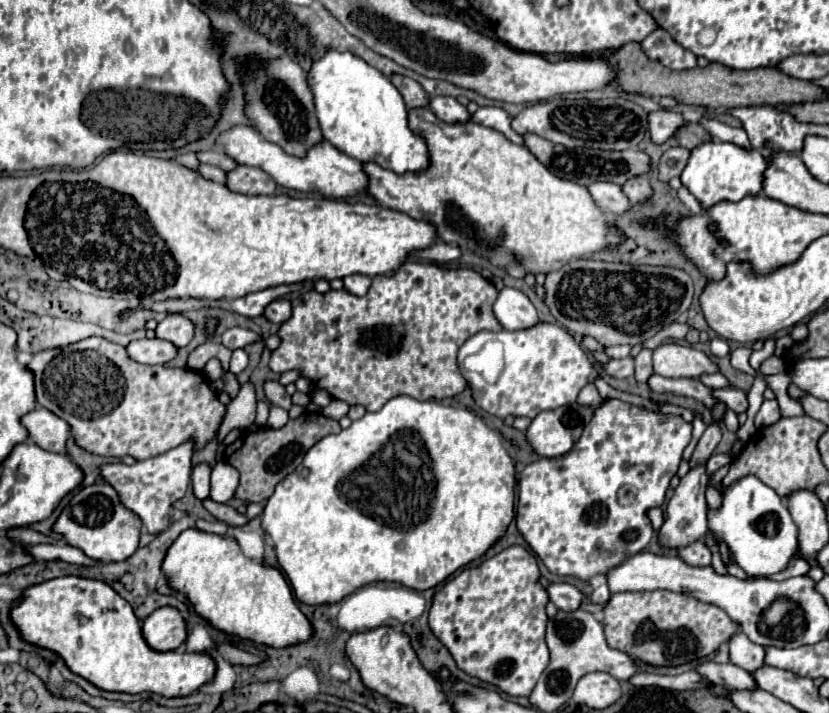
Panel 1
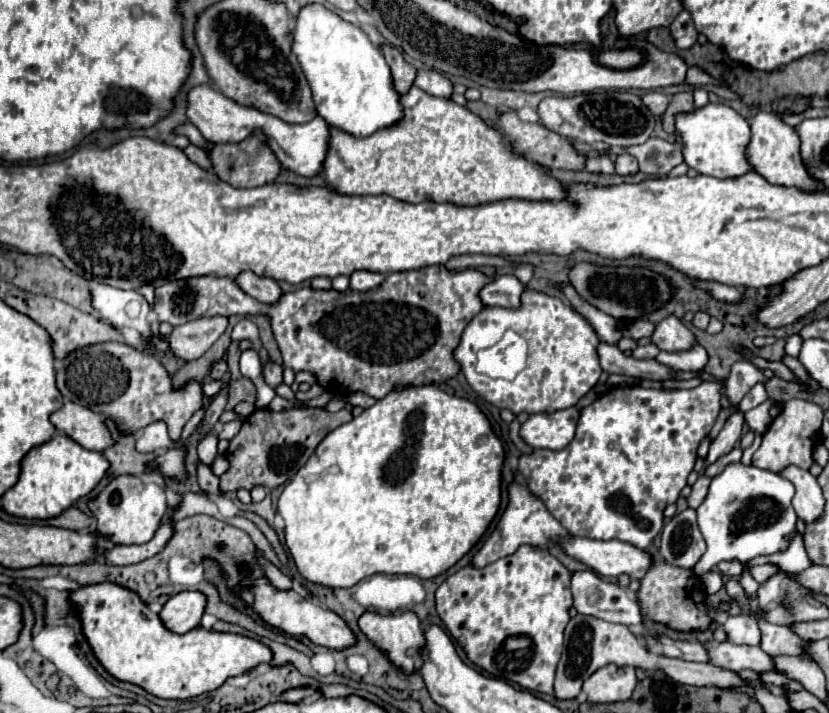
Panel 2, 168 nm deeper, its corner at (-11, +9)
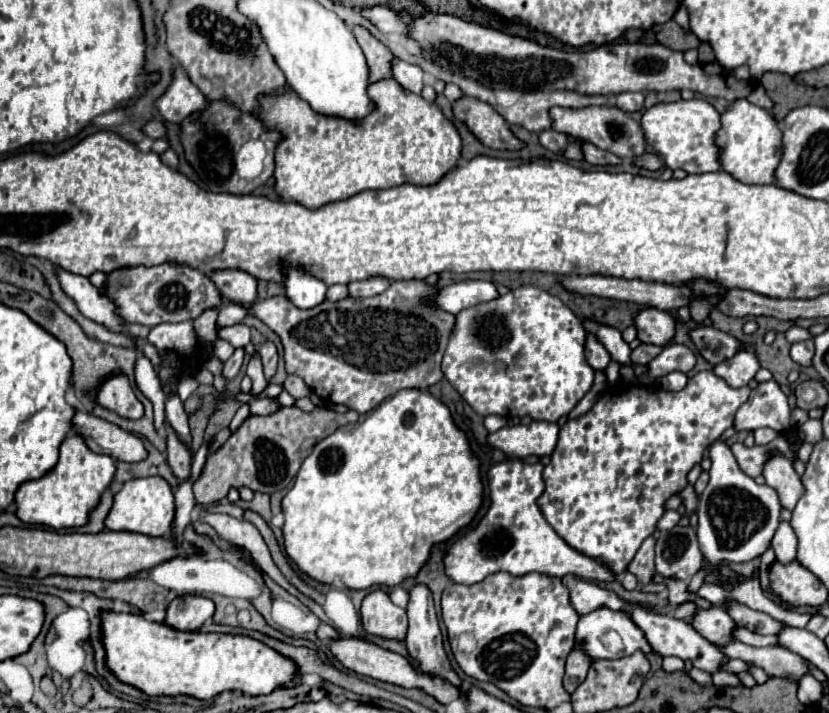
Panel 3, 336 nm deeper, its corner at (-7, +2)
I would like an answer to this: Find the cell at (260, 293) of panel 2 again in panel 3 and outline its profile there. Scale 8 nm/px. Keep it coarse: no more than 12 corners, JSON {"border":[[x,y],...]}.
{"border":[[239,269],[211,275],[227,301],[253,303],[257,279]]}

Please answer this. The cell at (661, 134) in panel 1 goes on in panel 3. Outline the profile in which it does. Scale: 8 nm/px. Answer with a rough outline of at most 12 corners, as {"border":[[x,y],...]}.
{"border":[[643,93],[617,95],[617,107],[623,111],[643,111]]}

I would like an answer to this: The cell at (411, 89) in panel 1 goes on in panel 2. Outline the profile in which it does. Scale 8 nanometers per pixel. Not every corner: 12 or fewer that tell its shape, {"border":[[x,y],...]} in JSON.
{"border":[[383,44],[385,62],[391,68],[399,94],[413,86],[417,70],[405,62],[395,46]]}

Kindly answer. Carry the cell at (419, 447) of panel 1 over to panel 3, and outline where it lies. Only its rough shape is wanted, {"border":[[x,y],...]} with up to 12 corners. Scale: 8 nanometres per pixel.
{"border":[[403,389],[313,447],[285,553],[417,577],[483,505],[449,407]]}

